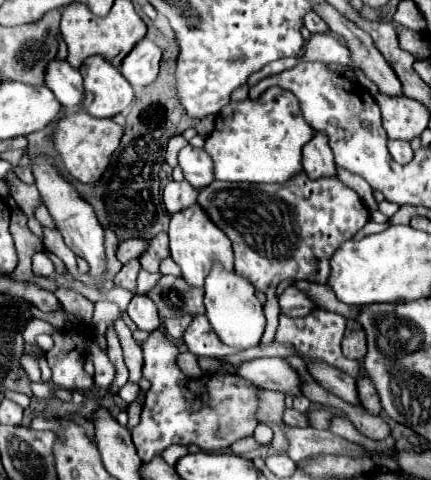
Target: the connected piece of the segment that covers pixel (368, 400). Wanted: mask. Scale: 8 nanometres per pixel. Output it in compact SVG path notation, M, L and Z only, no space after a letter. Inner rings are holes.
M367 376L357 378L357 396L359 396L359 402L363 404L363 408L369 414L377 416L381 412L381 402L379 402L377 390L373 388L373 384L371 384L371 380Z

